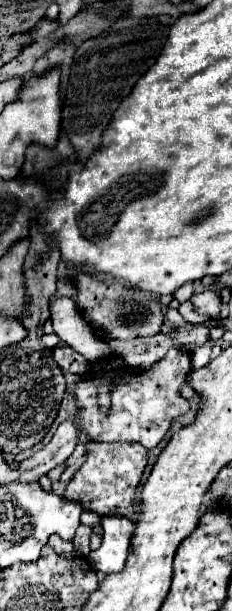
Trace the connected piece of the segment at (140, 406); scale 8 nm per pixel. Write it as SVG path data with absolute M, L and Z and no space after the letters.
M171 348L171 352L167 352L167 356L153 368L129 378L131 384L121 384L121 370L103 370L101 376L113 382L113 408L109 414L103 414L97 406L97 382L85 378L75 386L75 396L81 406L77 414L79 424L95 442L139 442L147 450L153 450L167 434L173 418L191 408L189 402L179 396L179 386L187 382L189 372L191 356L177 348Z

